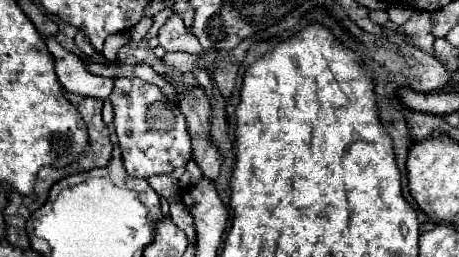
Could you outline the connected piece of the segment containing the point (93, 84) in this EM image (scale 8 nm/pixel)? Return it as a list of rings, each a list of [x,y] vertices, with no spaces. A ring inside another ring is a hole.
[[[45,37],[45,45],[47,45],[49,53],[53,55],[55,75],[67,91],[81,93],[81,95],[87,95],[87,97],[97,97],[97,99],[107,99],[109,97],[109,93],[113,89],[113,79],[91,75],[85,69],[81,57],[65,51],[55,41],[55,37]]]

